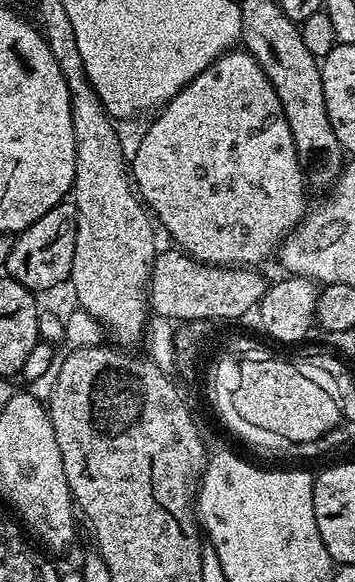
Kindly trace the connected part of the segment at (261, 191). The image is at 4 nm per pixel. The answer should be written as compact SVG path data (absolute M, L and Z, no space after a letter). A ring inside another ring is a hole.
M229 50L225 52L209 68L202 70L202 74L198 74L198 78L190 81L180 93L183 96L198 98L198 134L194 136L194 126L192 126L192 136L190 136L188 120L184 120L186 126L176 126L178 128L178 136L172 136L172 130L162 130L162 128L170 128L166 124L170 122L170 116L174 112L161 107L155 113L155 116L157 115L156 119L145 130L144 137L141 138L140 145L136 148L136 153L133 156L131 153L130 156L130 179L135 191L146 205L149 213L158 221L159 227L161 229L164 227L181 244L177 245L185 253L190 254L193 260L201 260L203 264L218 264L221 266L260 266L260 263L271 252L273 255L279 249L284 237L297 224L301 223L302 207L307 205L306 190L308 191L308 184L303 168L300 165L300 159L297 158L297 148L294 146L294 138L290 134L290 122L286 122L286 114L282 110L282 102L278 102L278 94L274 90L270 78L262 70L262 66L246 50ZM184 132L186 132L188 148L186 148L184 154L180 154L180 144L182 144L182 138L184 138L180 134L184 134Z

